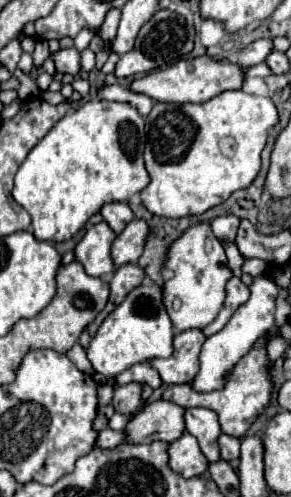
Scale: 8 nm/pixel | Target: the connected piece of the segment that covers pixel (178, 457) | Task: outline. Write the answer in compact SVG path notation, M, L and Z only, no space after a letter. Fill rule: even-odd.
M185 432L179 440L171 442L169 446L169 466L179 472L183 478L193 478L193 476L201 476L207 472L207 458L203 456L197 440Z

